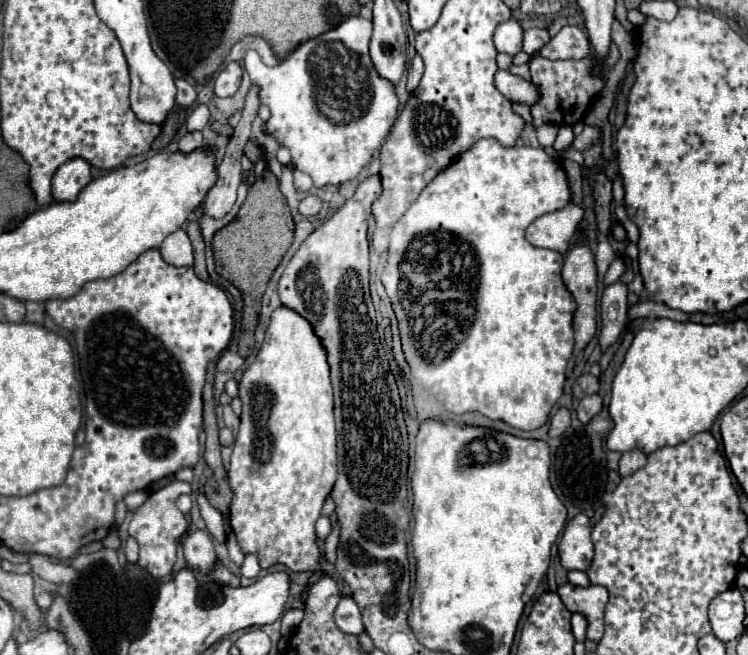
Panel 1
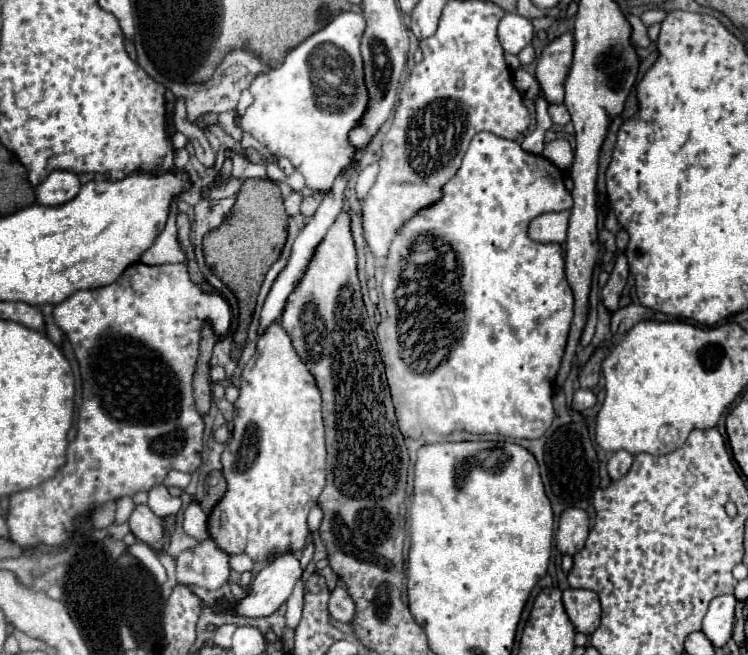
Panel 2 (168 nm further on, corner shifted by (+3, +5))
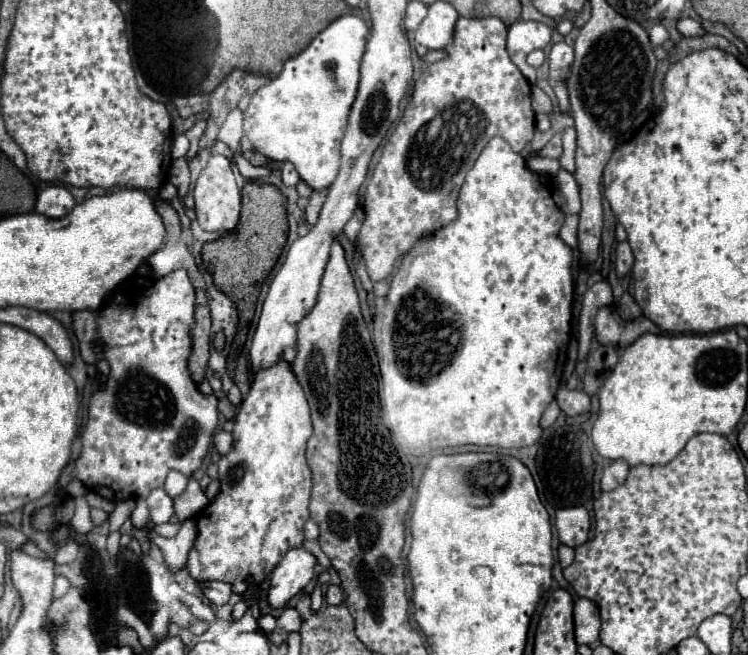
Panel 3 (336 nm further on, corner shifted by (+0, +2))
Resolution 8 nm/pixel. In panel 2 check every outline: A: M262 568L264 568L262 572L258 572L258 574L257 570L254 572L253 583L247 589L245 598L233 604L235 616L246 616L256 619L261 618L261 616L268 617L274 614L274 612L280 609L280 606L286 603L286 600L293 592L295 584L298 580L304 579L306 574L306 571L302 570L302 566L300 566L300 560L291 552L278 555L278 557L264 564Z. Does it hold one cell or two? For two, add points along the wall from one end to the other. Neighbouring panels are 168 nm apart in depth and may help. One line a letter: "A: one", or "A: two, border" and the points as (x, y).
A: one

